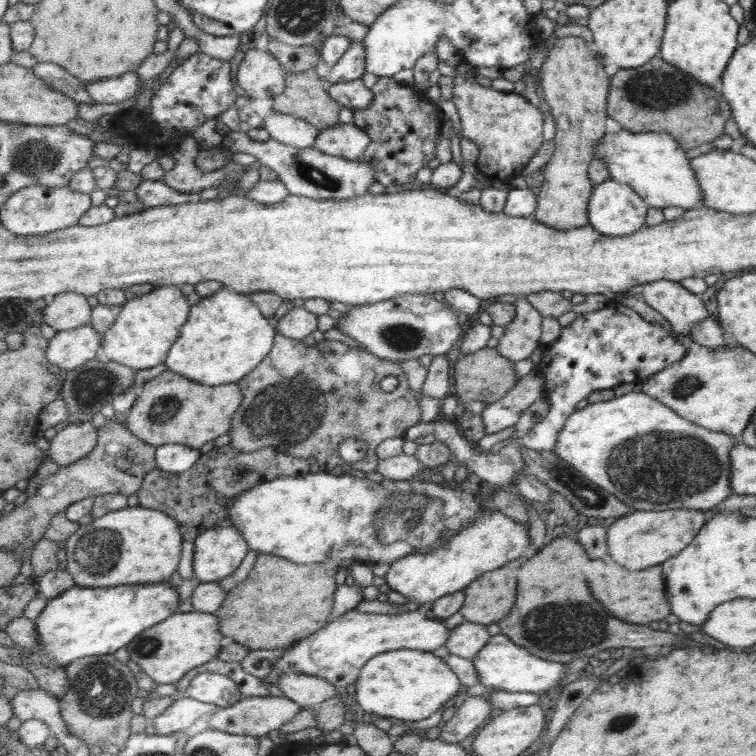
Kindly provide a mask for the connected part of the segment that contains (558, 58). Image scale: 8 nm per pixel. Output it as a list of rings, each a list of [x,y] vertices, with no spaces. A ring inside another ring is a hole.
[[[579,36],[556,39],[541,72],[542,92],[556,131],[552,140],[553,154],[545,158],[544,182],[532,218],[558,231],[566,231],[589,223],[587,209],[593,186],[587,170],[594,158],[595,146],[611,127],[607,114],[610,77],[594,49]]]

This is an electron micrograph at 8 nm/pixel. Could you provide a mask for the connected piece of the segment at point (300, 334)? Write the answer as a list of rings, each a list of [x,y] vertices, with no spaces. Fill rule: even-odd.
[[[304,306],[294,307],[280,319],[278,327],[282,335],[303,341],[310,334],[318,332],[320,315],[313,314]]]

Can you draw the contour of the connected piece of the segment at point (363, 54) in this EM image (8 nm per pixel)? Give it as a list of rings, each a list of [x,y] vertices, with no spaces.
[[[363,41],[353,42],[350,50],[332,68],[330,75],[325,78],[329,85],[337,82],[360,80],[368,70],[367,48]]]

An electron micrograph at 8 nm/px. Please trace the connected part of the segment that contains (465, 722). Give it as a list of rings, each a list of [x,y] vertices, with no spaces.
[[[470,696],[450,718],[448,724],[441,729],[439,739],[452,744],[460,744],[476,728],[480,729],[488,717],[495,713],[497,712],[492,709],[490,700],[486,699],[486,696]]]

